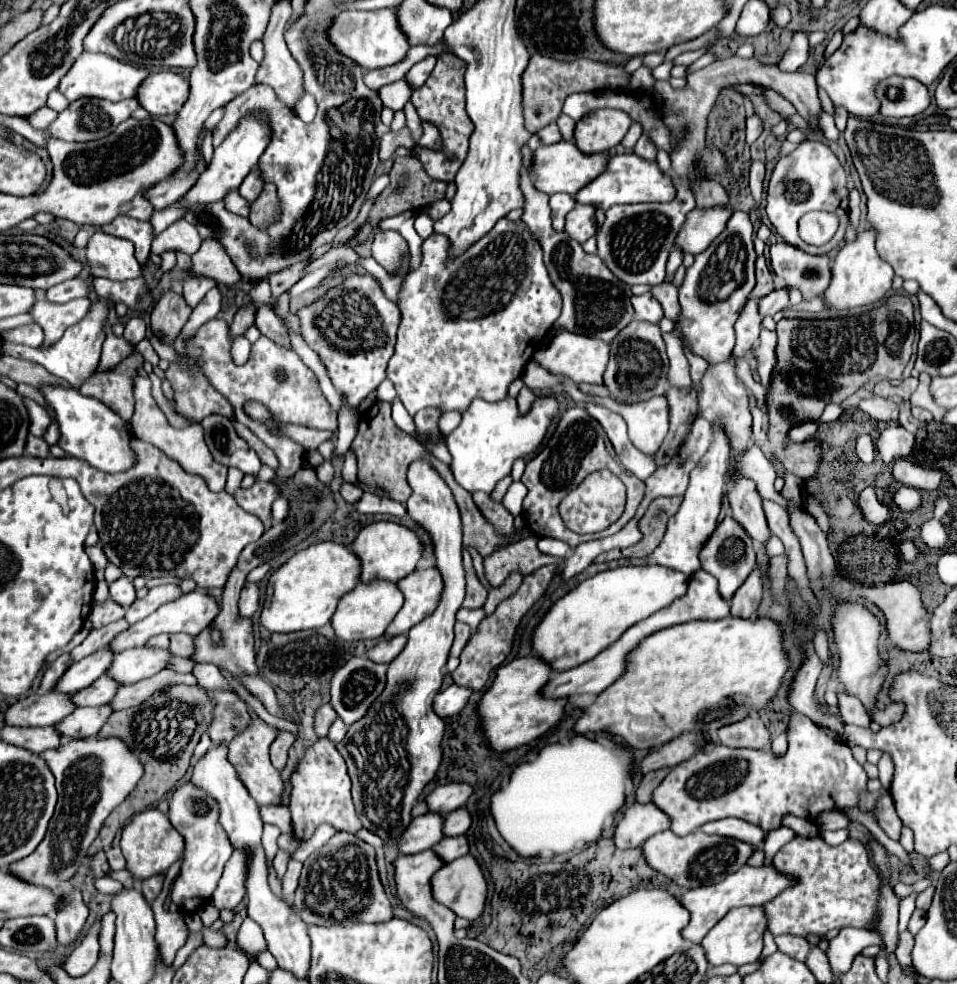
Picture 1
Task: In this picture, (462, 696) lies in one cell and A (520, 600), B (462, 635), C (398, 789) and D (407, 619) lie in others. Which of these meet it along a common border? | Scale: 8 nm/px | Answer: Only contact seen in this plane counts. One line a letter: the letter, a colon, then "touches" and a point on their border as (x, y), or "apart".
A: touches (463, 686)
B: apart
C: touches (433, 710)
D: apart

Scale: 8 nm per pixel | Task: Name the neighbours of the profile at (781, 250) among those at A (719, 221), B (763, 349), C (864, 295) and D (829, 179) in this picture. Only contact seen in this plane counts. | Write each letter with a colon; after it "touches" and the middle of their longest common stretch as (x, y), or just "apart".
A: apart
B: apart
C: touches (831, 276)
D: touches (801, 249)

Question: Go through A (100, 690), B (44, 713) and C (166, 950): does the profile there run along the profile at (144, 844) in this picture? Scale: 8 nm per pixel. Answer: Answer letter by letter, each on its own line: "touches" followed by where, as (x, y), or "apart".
A: apart
B: apart
C: touches (172, 864)

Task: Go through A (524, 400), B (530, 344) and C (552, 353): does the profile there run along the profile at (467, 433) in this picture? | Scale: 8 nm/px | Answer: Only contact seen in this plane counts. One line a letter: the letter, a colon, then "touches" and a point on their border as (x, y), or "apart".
A: touches (529, 409)
B: touches (483, 400)
C: apart

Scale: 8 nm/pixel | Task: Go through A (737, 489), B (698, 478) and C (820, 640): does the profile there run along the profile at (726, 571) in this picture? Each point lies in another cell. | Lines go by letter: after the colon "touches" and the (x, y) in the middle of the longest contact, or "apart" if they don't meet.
A: touches (742, 528)
B: touches (703, 545)
C: apart

